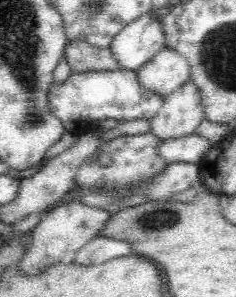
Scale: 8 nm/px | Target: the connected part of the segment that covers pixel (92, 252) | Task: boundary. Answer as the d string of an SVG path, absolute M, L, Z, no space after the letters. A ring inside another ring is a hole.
M94 237L73 255L71 261L81 267L90 267L90 265L100 265L109 259L130 255L130 252L130 245L126 241Z

